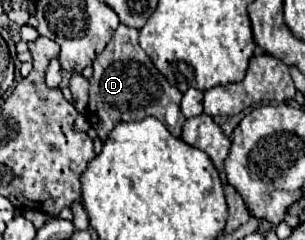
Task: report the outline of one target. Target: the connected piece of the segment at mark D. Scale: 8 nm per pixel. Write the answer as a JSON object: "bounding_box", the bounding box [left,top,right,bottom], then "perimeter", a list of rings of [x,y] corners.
{"bounding_box":[87,23,181,141],"perimeter":[[[121,23],[103,53],[97,55],[97,59],[93,61],[95,73],[89,79],[87,117],[89,123],[97,129],[101,141],[107,139],[109,131],[117,125],[117,121],[139,121],[149,115],[163,121],[165,107],[169,103],[181,103],[179,89],[171,87],[167,79],[155,69],[151,59],[139,47],[137,37],[137,29]]]}

